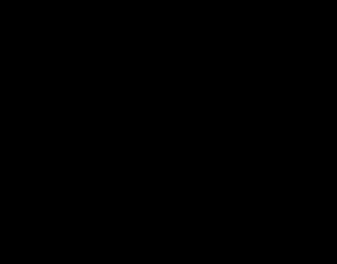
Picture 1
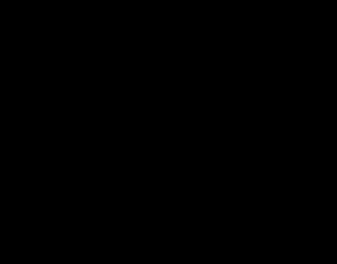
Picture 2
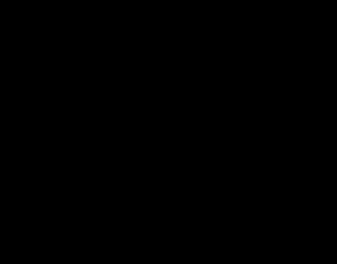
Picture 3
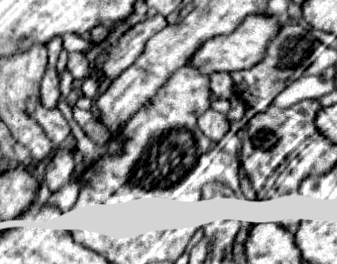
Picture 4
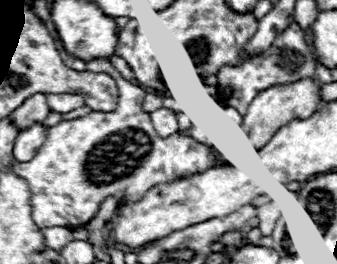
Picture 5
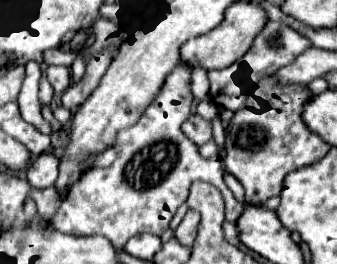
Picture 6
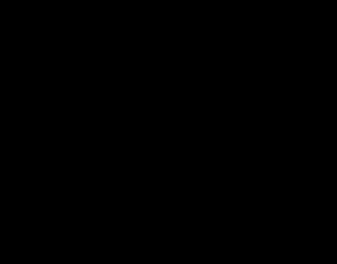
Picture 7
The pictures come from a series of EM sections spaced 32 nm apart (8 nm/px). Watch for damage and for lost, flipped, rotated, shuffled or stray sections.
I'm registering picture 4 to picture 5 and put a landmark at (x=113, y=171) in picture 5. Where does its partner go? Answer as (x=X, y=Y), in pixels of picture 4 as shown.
(x=150, y=161)

